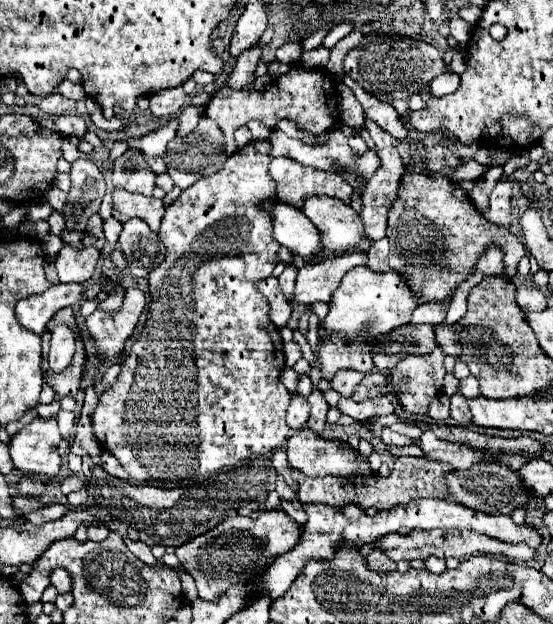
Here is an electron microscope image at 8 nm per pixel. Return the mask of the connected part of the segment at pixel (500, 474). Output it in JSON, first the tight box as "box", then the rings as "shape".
{"box":[450,464,530,514],"shape":[[[482,464],[474,466],[466,472],[454,472],[450,476],[450,492],[452,500],[460,502],[472,510],[480,510],[486,514],[512,514],[512,510],[520,504],[526,504],[530,500],[528,492],[524,492],[518,476],[514,476],[512,470],[504,470],[498,464]]]}

